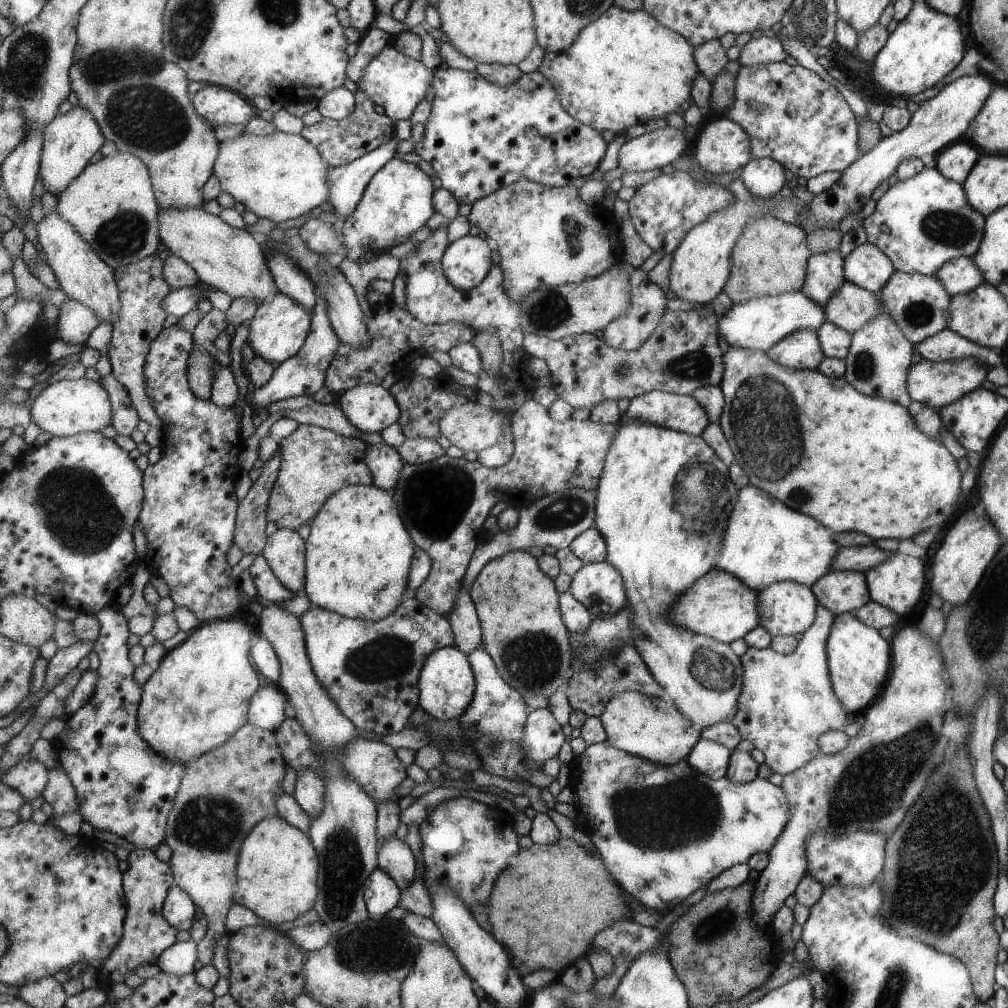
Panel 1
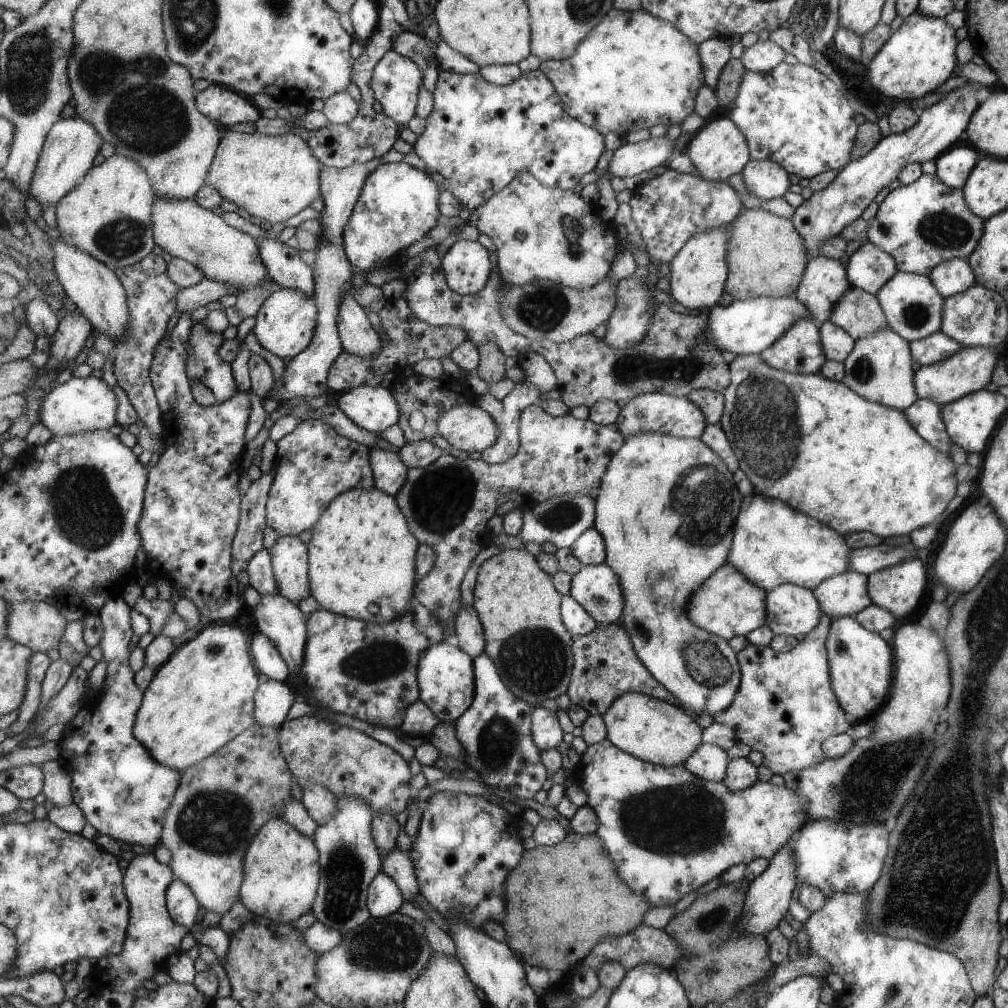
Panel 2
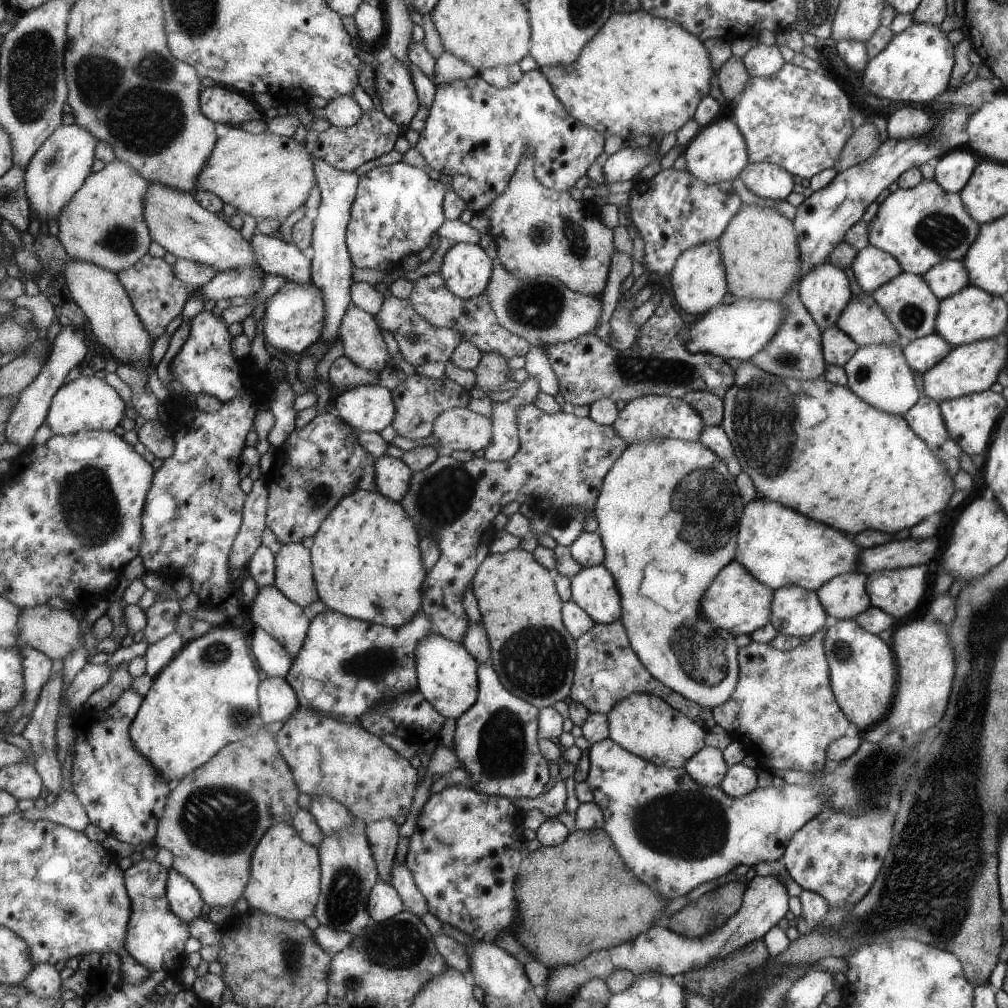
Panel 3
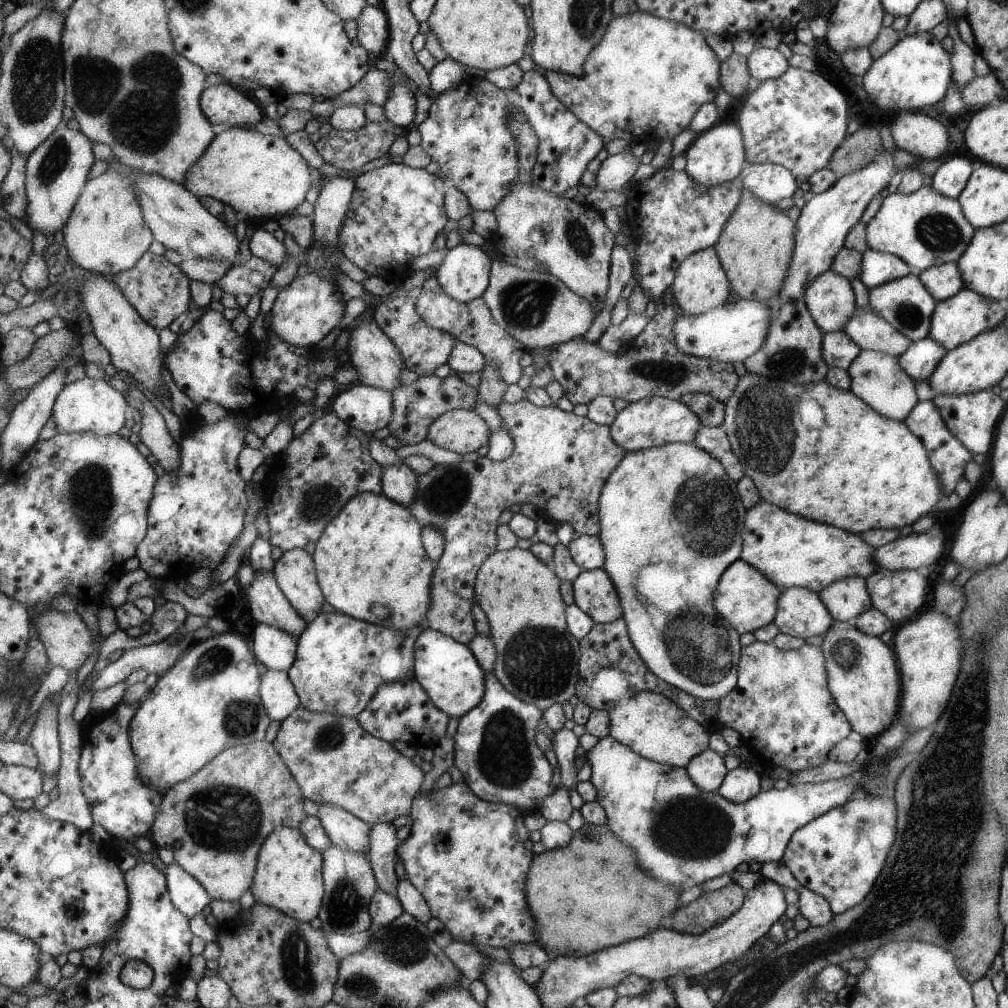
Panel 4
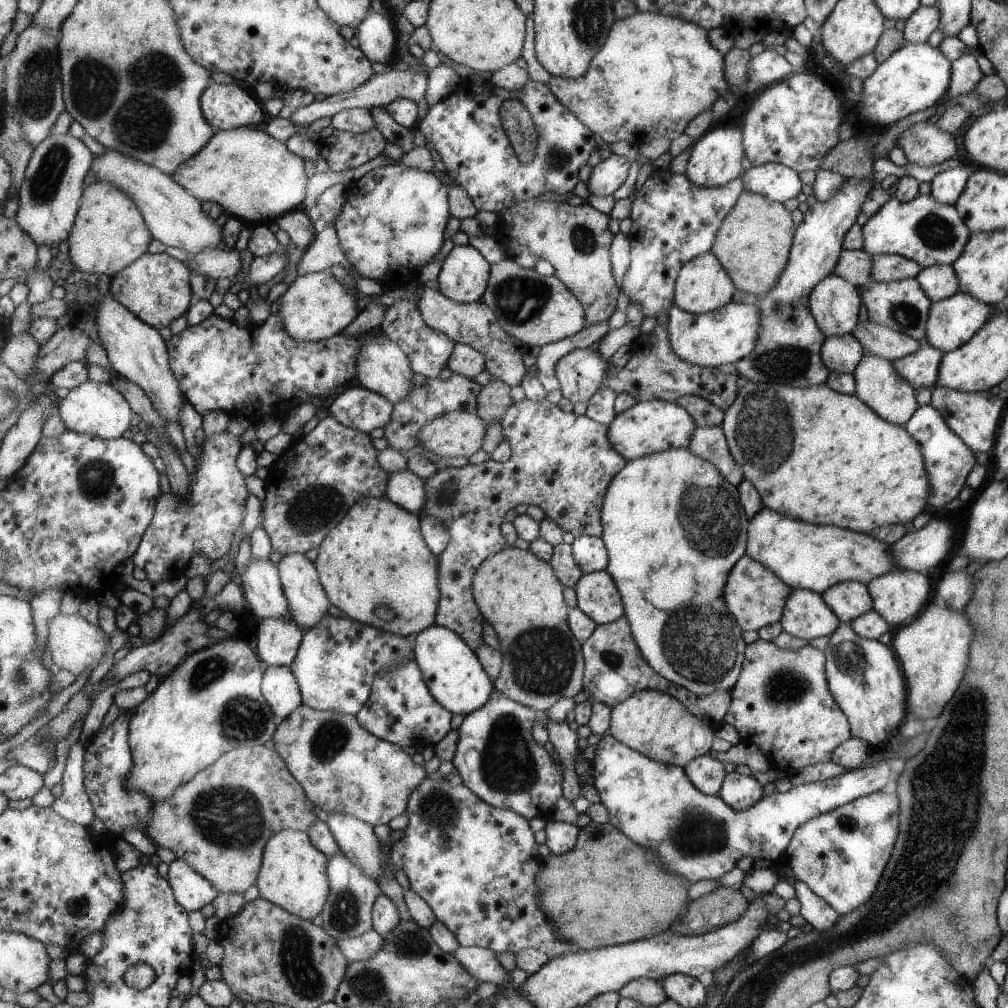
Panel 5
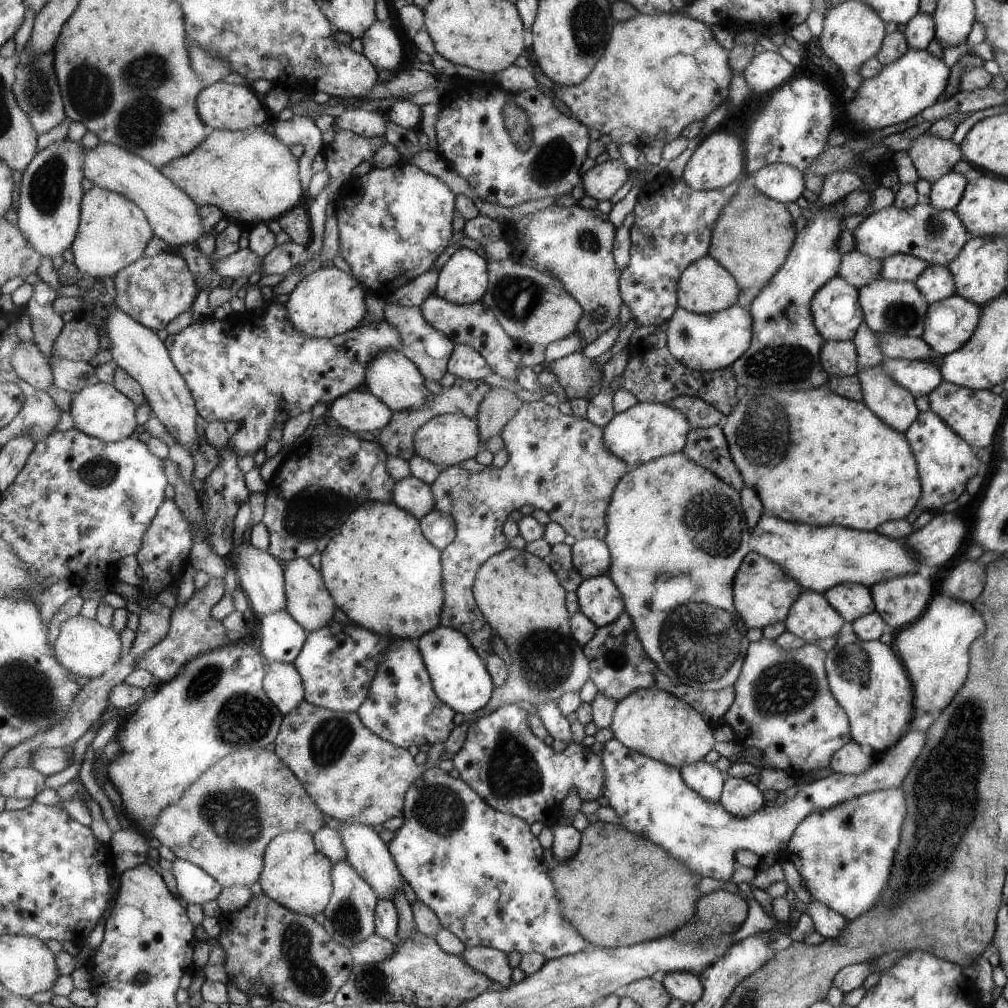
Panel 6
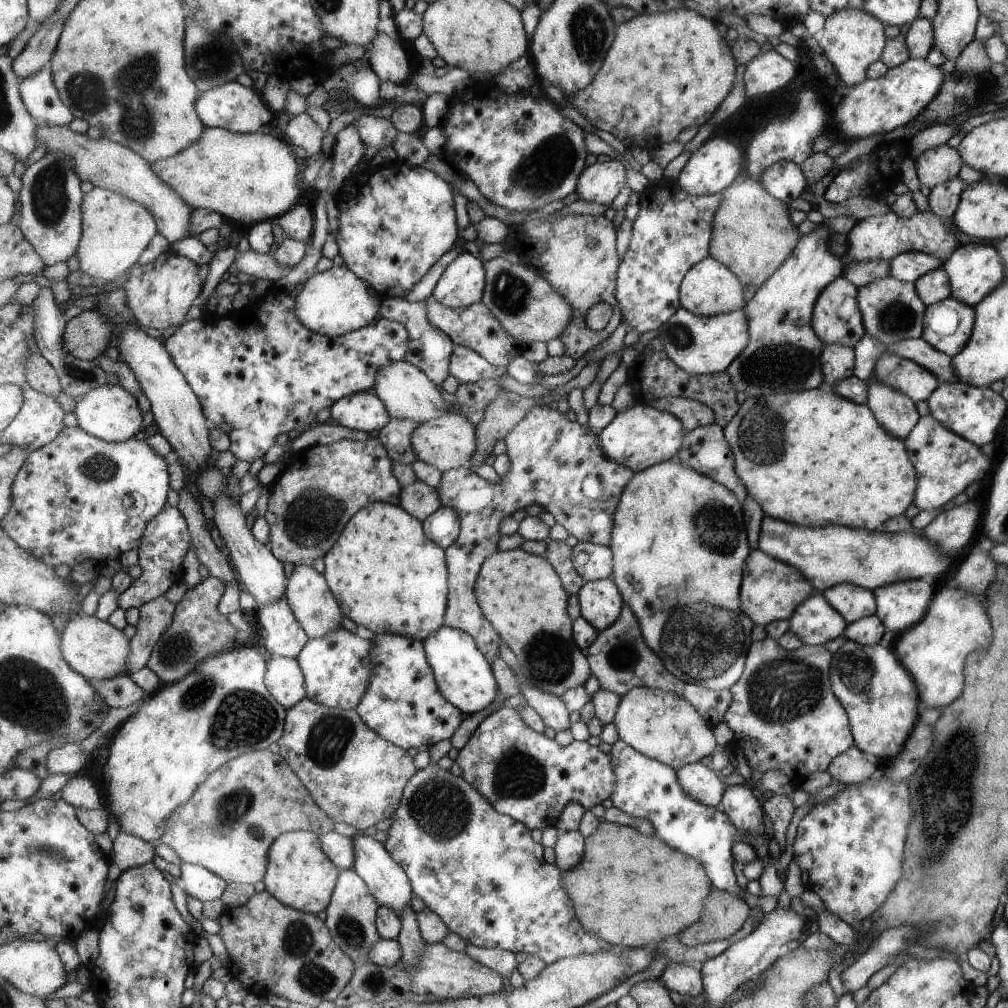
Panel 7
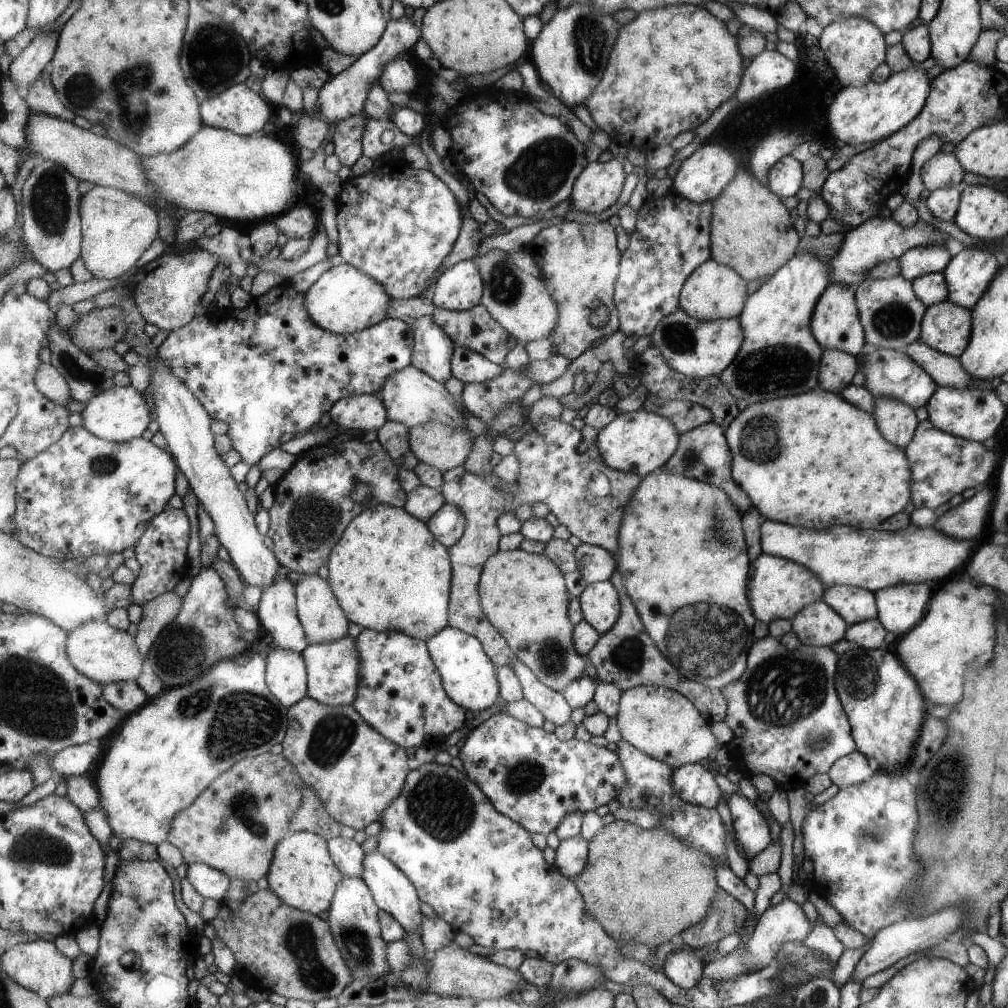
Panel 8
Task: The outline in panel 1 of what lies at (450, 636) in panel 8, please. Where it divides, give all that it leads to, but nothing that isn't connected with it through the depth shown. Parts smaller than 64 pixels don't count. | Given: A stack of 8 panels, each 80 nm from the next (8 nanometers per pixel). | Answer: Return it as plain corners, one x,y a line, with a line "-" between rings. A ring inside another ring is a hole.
446,646
434,650
425,661
420,676
420,706
433,719
442,721
459,720
472,704
476,693
476,674
468,654
457,646

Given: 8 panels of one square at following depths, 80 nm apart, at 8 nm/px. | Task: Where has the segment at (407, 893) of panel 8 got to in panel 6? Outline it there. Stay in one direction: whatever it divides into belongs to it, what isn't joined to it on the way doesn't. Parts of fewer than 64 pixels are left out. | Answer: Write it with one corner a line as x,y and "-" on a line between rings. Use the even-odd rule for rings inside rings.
342,822
341,834
348,850
348,861
353,868
376,890
380,900
394,900
405,888
405,877
401,874
388,843
373,827
357,822

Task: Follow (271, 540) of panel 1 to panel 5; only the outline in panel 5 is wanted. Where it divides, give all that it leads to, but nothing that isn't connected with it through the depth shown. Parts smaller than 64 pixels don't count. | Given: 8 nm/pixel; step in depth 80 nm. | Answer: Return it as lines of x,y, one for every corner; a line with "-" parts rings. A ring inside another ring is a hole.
299,553
281,558
278,564
293,618
310,629
317,626
331,608
331,599
314,562

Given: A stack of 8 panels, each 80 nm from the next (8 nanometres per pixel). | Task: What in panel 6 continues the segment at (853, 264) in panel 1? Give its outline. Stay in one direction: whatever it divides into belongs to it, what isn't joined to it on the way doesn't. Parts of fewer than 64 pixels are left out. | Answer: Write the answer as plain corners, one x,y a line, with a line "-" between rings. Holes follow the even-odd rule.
897,253
882,260
880,278
913,283
927,266
929,266
929,263
926,263
923,259

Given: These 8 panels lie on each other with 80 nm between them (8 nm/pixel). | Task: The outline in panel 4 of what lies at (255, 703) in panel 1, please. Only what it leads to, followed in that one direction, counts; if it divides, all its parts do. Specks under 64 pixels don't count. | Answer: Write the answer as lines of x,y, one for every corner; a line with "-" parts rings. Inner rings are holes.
267,669
260,693
270,717
279,722
283,722
302,704
288,671

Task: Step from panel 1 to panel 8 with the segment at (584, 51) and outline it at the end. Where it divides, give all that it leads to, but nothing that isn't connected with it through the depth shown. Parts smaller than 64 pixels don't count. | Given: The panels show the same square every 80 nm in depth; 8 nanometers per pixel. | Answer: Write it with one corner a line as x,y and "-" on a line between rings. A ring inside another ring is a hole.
693,4
665,6
639,13
630,24
620,28
620,34
609,58
599,86
585,100
585,107
600,130
612,141
627,149
641,148
645,152
656,150
689,130
697,130
707,122
713,112
733,96
741,80
741,56
735,38
727,32
725,24
709,10

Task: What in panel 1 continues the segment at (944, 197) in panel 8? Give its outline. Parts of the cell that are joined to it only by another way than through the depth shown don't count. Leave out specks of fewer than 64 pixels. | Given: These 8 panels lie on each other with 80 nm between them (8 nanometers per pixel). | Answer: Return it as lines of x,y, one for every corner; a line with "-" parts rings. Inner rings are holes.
955,141
935,156
934,169
946,179
962,184
971,172
972,166
979,160
981,153
975,145

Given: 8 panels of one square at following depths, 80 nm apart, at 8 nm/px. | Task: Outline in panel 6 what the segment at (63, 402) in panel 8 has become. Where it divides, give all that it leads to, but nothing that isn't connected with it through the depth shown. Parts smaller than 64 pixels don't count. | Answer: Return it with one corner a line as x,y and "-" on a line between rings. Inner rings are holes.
20,342
20,345
13,351
12,363
20,377
34,387
47,390
53,384
55,385
52,366
34,343

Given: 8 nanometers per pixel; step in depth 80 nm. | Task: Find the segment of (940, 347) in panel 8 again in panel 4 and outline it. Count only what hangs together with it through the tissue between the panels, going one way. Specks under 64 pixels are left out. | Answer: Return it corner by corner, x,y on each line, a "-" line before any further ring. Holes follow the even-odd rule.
961,287
952,297
946,298
944,301
936,301
935,309
930,318
928,337
944,346
946,351
955,349
957,345
967,342
976,334
1000,323
1003,314
1005,314
1005,310
997,304
997,301

